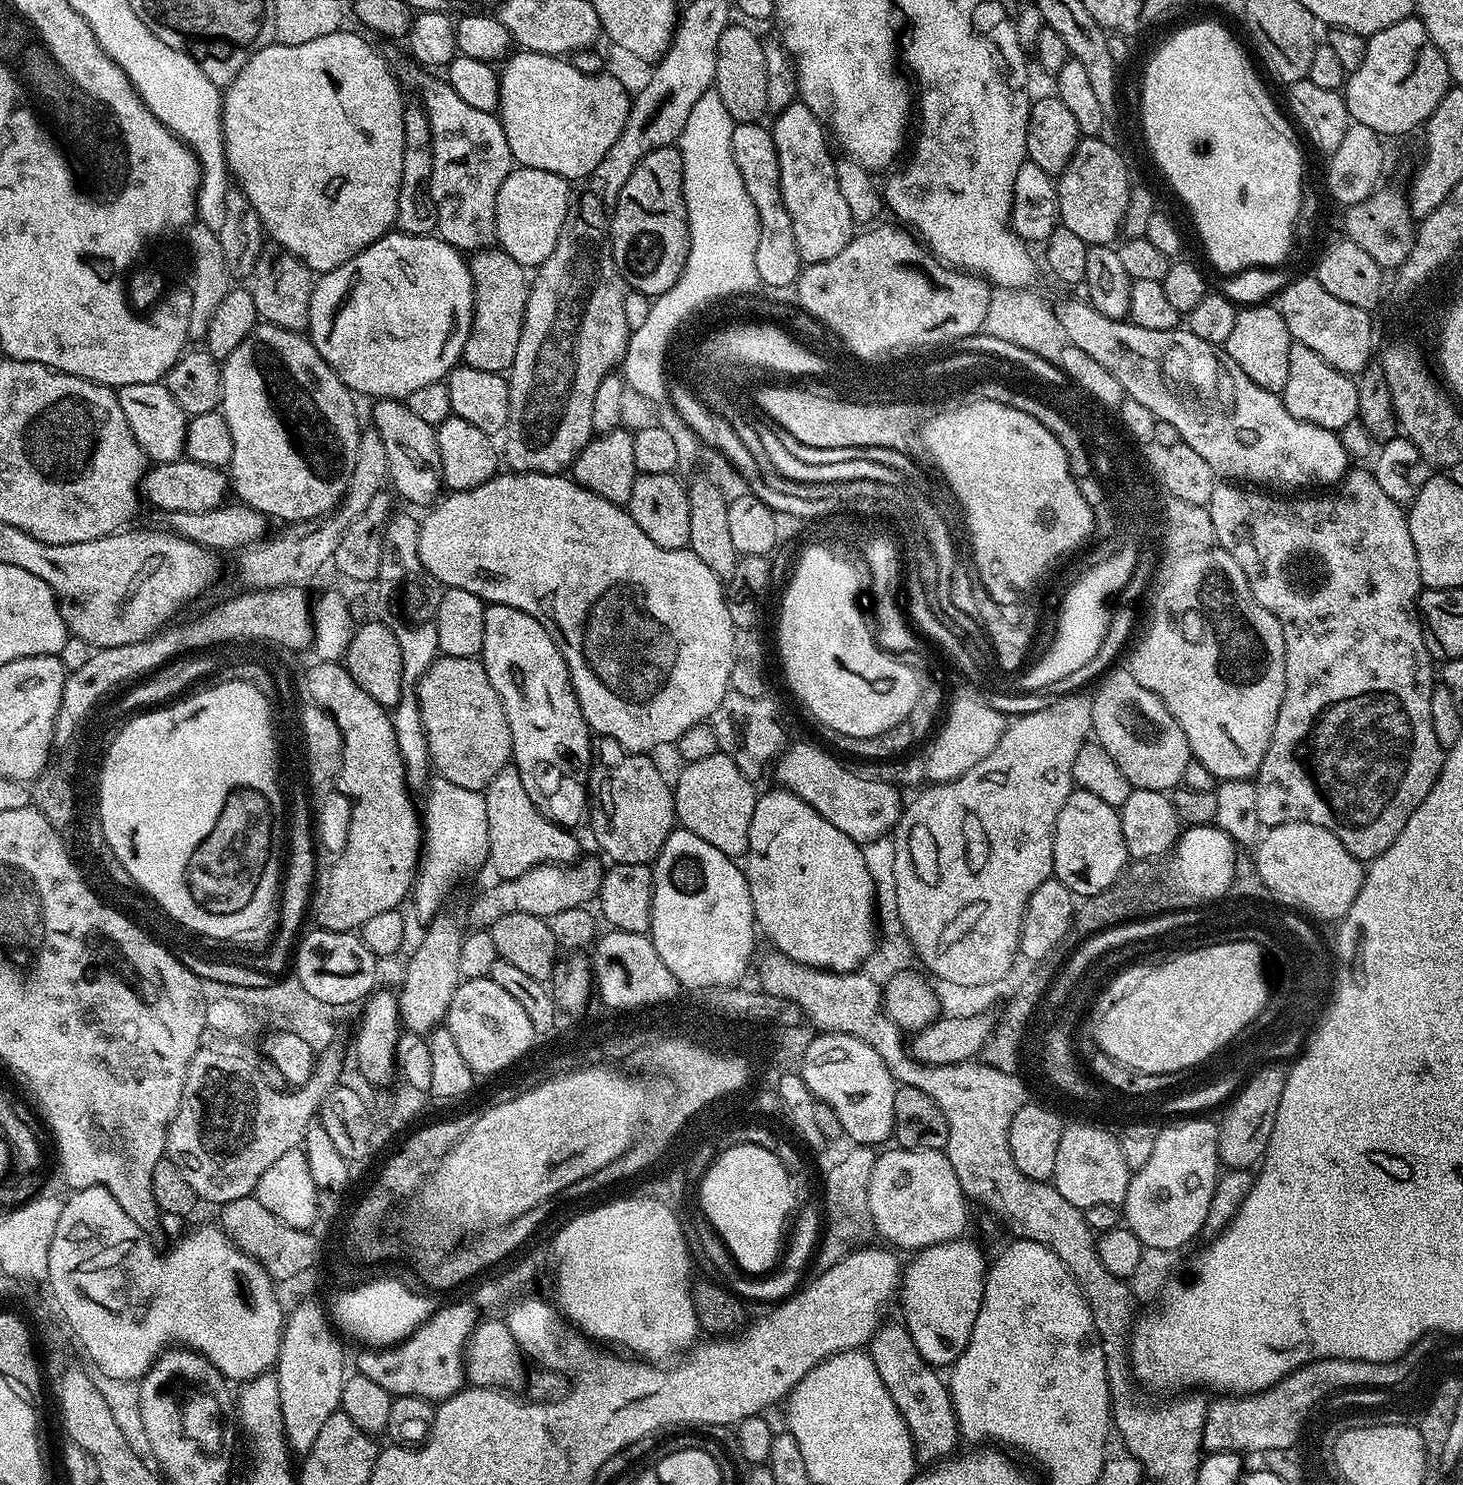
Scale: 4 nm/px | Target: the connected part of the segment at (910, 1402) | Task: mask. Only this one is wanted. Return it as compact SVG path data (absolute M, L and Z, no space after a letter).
M900 1322L894 1326L881 1325L869 1340L868 1353L879 1378L910 1430L917 1461L934 1464L947 1459L956 1450L957 1442L960 1442L951 1393L945 1381L943 1384L935 1373L937 1371L918 1354L907 1328Z

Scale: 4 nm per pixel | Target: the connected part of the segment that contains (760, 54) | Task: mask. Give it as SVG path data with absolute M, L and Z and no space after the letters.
M729 23L728 28L722 30L722 38L718 38L714 91L718 98L722 98L726 110L730 110L737 124L754 124L763 121L768 112L766 54L762 40L747 28L747 23L744 24Z

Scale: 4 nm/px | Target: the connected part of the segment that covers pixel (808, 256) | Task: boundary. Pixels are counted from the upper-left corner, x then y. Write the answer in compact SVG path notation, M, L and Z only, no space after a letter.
M803 102L786 106L786 110L775 113L773 120L776 121L771 121L770 127L774 138L774 150L778 150L782 202L786 202L786 211L790 213L790 226L794 226L794 242L798 246L798 254L805 265L826 262L826 258L834 258L834 254L840 253L854 235L852 215L842 198L842 190L838 190L836 160L828 149L829 137L820 117L815 116Z

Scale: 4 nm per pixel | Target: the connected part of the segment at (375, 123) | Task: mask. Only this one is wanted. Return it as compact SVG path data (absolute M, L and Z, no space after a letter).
M347 30L326 34L324 38L314 38L314 42L302 42L298 46L273 42L249 58L246 66L238 70L234 82L226 85L222 92L220 106L222 147L224 163L229 173L250 200L253 209L257 211L263 231L270 237L271 243L278 244L290 254L297 256L312 273L323 274L350 262L350 258L366 250L366 246L388 235L396 223L398 190L402 182L405 103L405 97L400 97L391 66L368 41L356 40L355 34Z

